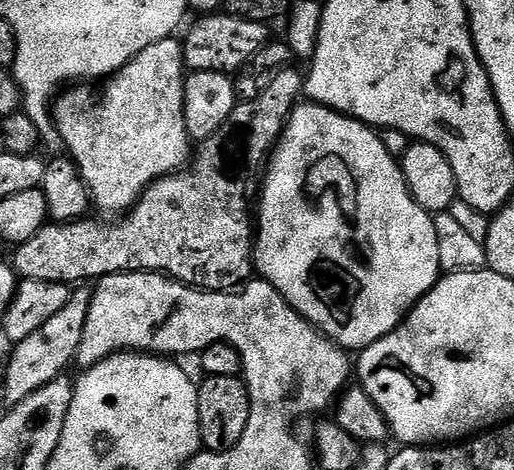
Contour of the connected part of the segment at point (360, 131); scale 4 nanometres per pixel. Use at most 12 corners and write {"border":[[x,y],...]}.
{"border":[[310,100],[271,151],[253,266],[362,352],[441,277],[366,122]]}

